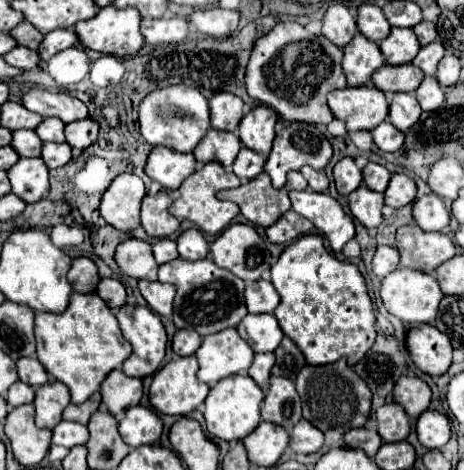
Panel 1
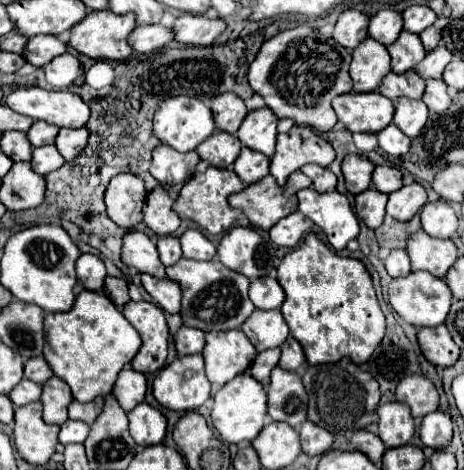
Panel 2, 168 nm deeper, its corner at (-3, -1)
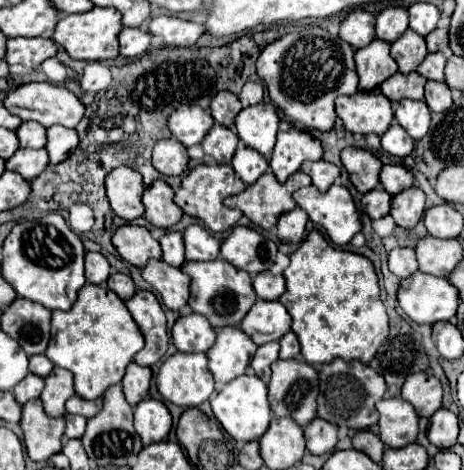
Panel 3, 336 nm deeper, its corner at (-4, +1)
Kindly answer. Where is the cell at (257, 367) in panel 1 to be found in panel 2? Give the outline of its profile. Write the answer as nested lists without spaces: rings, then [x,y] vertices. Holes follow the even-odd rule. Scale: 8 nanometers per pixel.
[[[269,349],[269,351],[263,351],[255,357],[253,365],[251,365],[251,375],[265,387],[269,389],[269,373],[271,369],[279,363],[279,349]]]

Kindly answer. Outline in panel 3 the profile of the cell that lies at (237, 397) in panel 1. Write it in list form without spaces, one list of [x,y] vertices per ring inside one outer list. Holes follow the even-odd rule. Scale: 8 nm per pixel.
[[[242,375],[234,381],[228,381],[224,385],[224,389],[216,397],[212,397],[210,403],[212,403],[214,417],[228,431],[228,435],[236,441],[242,441],[242,443],[258,441],[266,433],[266,429],[272,421],[270,405],[266,399],[266,383],[256,375]]]

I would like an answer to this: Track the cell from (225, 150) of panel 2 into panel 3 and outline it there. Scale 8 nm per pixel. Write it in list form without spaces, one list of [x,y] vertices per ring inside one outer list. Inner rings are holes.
[[[216,123],[204,137],[202,147],[204,153],[210,155],[216,163],[230,163],[238,147],[238,135],[232,129]]]

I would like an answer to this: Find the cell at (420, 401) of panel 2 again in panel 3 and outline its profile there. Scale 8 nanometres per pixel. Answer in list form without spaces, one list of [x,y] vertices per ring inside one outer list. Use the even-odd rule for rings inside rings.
[[[414,373],[404,381],[402,399],[410,401],[420,417],[430,419],[442,407],[442,385],[434,375]]]

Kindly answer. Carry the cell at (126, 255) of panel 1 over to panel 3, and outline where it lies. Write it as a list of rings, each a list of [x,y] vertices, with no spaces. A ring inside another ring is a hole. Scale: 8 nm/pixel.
[[[122,225],[112,235],[112,245],[120,257],[136,267],[144,267],[148,259],[162,259],[160,243],[150,235],[148,229],[138,225]]]

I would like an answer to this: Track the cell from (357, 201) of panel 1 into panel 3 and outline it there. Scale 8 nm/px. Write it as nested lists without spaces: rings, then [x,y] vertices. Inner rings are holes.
[[[372,189],[362,195],[360,205],[370,219],[380,219],[390,213],[390,201],[392,201],[390,193],[386,193],[384,189]]]

